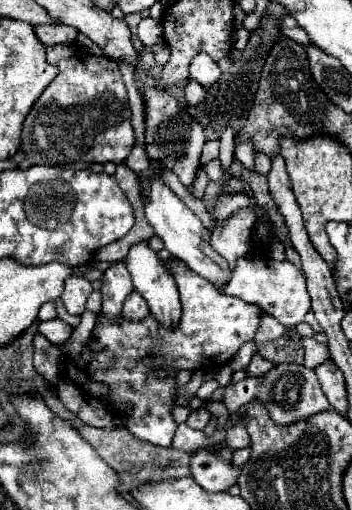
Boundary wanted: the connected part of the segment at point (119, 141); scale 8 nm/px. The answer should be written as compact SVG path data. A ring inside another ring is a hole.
M71 43L47 46L47 62L57 66L59 74L25 120L21 150L31 164L75 170L85 170L95 162L125 164L135 146L131 108L119 64L105 56L81 57Z

